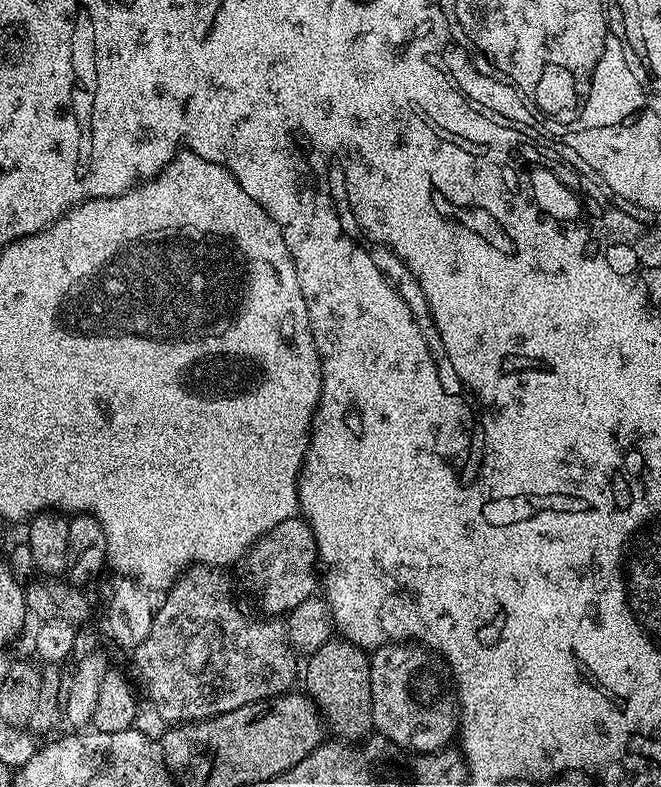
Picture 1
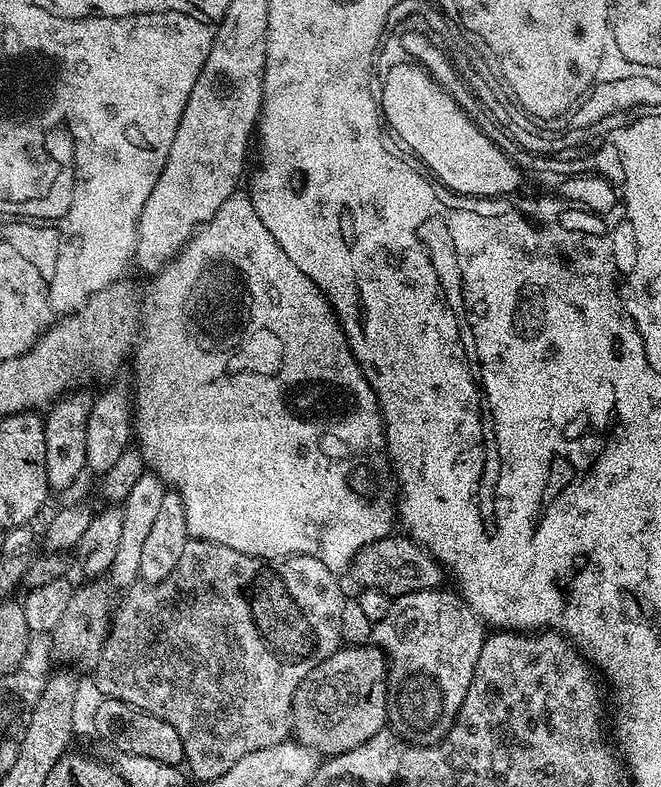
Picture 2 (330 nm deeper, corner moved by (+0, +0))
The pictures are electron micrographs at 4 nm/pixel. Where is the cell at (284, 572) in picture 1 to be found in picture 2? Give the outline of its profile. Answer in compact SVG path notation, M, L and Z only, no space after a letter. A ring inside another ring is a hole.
M384 534L379 540L366 545L352 559L350 573L360 583L361 589L379 588L389 598L405 596L411 592L427 592L441 587L446 580L446 572L430 553L421 548L415 540L407 535Z

